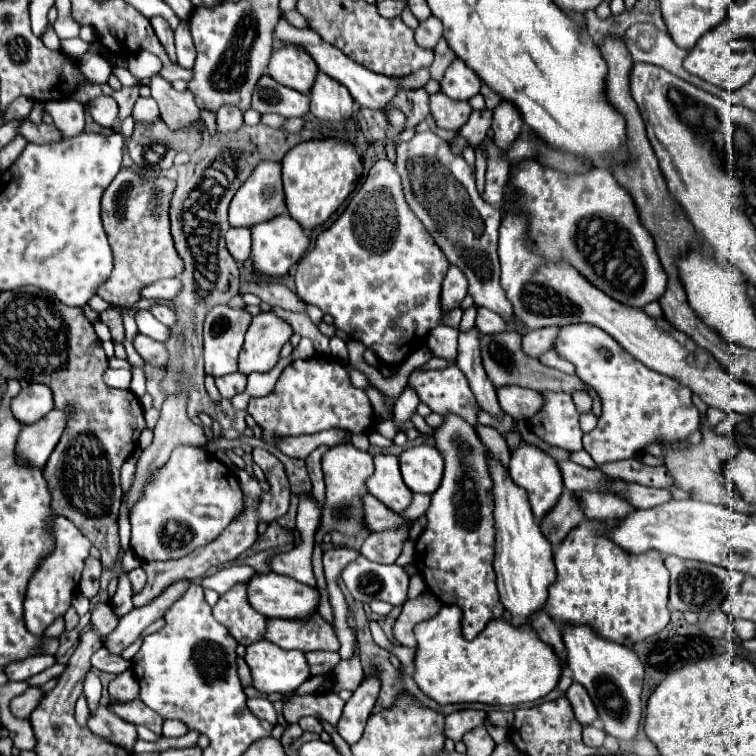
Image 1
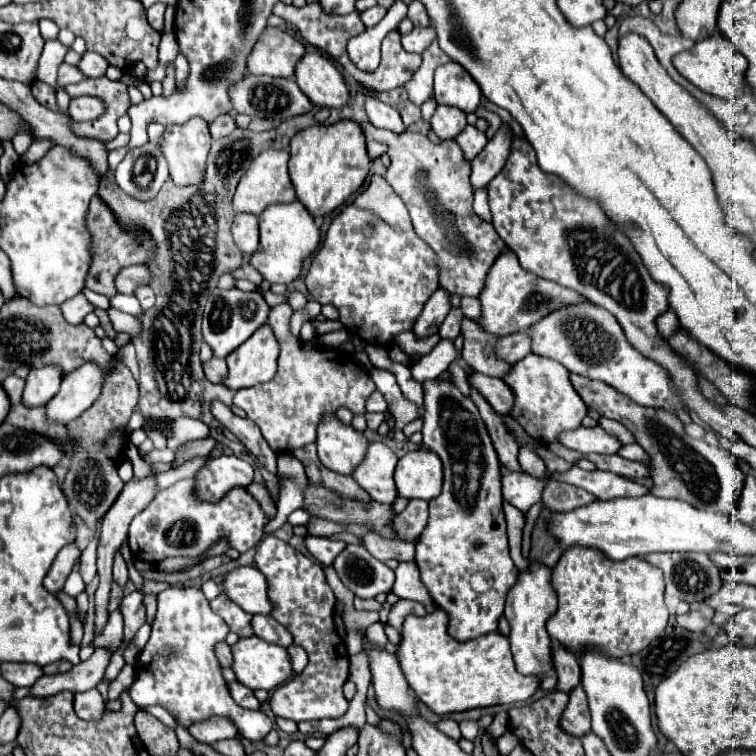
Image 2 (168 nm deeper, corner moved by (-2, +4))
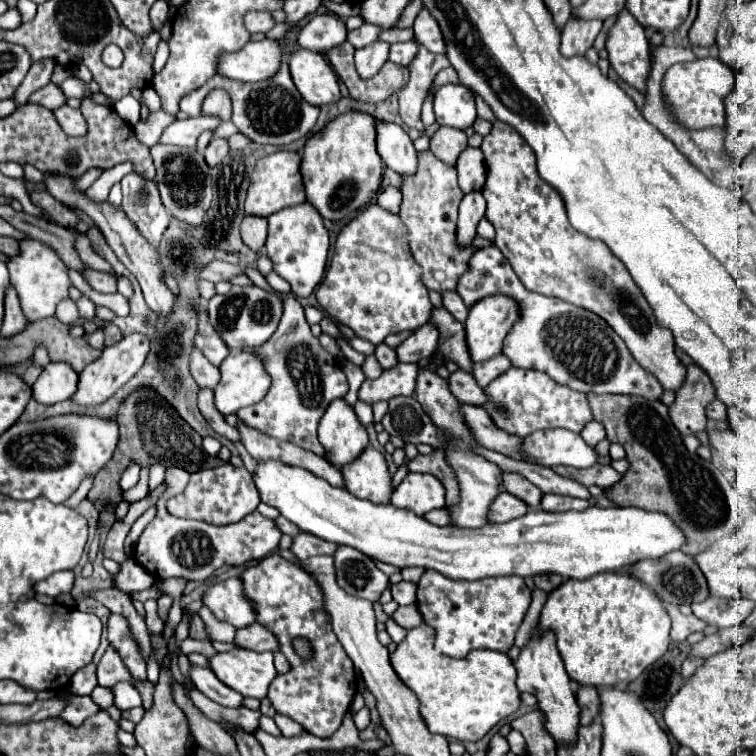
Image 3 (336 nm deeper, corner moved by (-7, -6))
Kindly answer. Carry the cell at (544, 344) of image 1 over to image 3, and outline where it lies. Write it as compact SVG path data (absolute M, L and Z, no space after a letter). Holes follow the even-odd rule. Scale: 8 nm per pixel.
M499 354L499 356L493 356L493 358L487 360L487 362L473 364L471 374L473 374L473 378L477 380L477 384L479 384L481 388L485 388L491 380L495 380L497 376L501 376L509 366L511 366L511 362L507 360L507 356Z

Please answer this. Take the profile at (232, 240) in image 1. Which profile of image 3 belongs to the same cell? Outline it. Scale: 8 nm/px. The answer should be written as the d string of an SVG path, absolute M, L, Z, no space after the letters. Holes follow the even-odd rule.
M247 214L241 224L241 238L251 250L261 252L267 238L267 218Z

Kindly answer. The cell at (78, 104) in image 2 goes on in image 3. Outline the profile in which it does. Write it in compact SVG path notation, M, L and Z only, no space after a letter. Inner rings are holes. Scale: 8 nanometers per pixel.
M63 104L63 108L57 108L53 112L55 112L55 120L59 120L65 134L69 134L69 136L85 136L87 134L87 124L79 110L73 110L67 104Z

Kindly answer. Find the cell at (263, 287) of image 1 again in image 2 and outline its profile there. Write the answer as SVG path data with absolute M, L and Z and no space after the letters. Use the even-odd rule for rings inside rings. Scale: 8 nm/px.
M244 264L244 266L236 268L236 270L232 270L232 274L234 274L234 278L250 280L250 282L254 282L256 286L260 286L260 282L262 282L262 276L260 276L260 274L250 266L250 264Z

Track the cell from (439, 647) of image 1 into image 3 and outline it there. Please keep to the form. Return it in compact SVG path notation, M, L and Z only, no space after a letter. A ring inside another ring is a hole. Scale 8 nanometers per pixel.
M427 624L411 628L407 638L391 654L393 670L415 692L421 704L421 718L433 734L459 742L477 742L521 706L515 686L515 666L507 654L491 650L475 650L461 660L447 658L435 652L434 640L435 630Z

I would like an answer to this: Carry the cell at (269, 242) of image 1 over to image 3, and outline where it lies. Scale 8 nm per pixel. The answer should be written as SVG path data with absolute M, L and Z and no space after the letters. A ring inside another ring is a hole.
M303 202L269 216L269 236L265 248L279 276L285 276L291 284L295 284L291 294L297 298L307 298L323 278L329 254L329 232L323 226L319 212L309 202Z

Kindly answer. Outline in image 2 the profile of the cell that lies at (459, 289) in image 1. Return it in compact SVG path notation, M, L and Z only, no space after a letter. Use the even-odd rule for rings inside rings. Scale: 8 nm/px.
M438 288L430 300L424 306L424 312L418 316L416 324L414 324L414 334L418 338L430 336L438 330L438 326L442 324L442 320L446 318L446 314L450 312L450 294L446 294L446 290Z

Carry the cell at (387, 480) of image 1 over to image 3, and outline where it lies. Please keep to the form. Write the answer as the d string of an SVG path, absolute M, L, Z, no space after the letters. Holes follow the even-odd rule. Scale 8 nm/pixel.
M365 448L359 458L341 468L345 488L357 498L371 502L389 502L391 498L391 476L383 454L375 448Z

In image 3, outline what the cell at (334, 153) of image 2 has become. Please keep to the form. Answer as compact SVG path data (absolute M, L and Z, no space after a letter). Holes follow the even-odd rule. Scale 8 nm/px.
M347 112L333 118L321 132L305 142L301 174L307 200L325 220L341 220L367 206L377 194L383 178L383 160L375 148L375 118L365 112Z

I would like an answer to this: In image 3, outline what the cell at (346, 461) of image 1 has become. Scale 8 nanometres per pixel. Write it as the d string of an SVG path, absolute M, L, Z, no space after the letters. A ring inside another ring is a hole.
M339 398L329 404L319 422L319 442L327 450L331 464L341 468L367 448L369 438L355 410Z

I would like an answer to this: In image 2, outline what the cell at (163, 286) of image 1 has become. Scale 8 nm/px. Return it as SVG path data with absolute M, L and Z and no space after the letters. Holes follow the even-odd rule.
M128 266L116 278L116 288L120 294L134 294L140 286L150 286L152 272L146 266Z

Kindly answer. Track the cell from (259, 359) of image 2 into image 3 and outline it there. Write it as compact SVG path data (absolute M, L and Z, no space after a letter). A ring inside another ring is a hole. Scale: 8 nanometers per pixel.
M247 352L229 354L221 366L221 380L215 386L215 408L223 414L235 414L243 406L259 402L271 384L261 360Z

